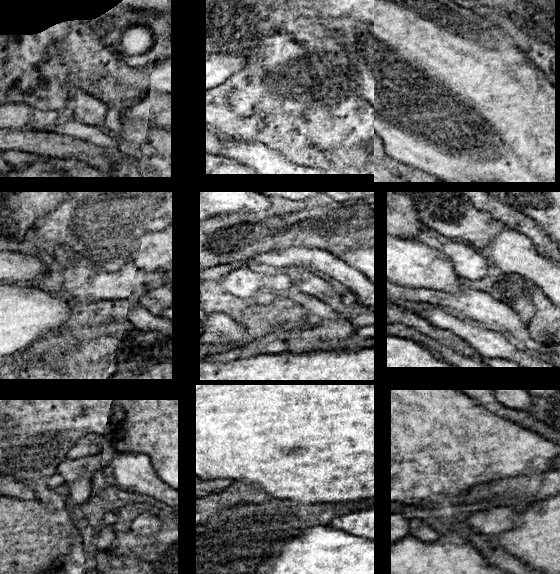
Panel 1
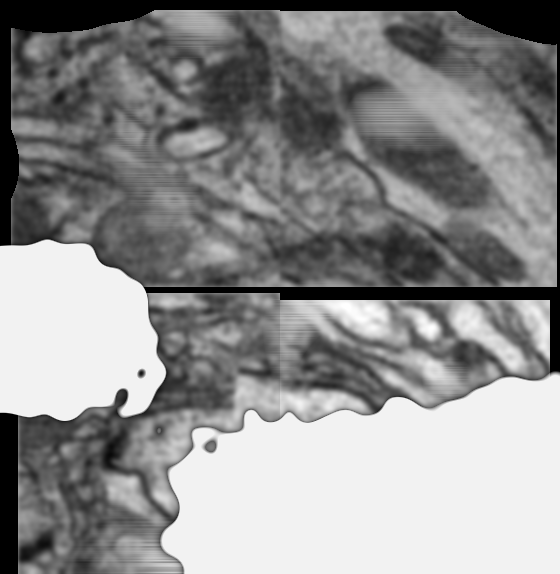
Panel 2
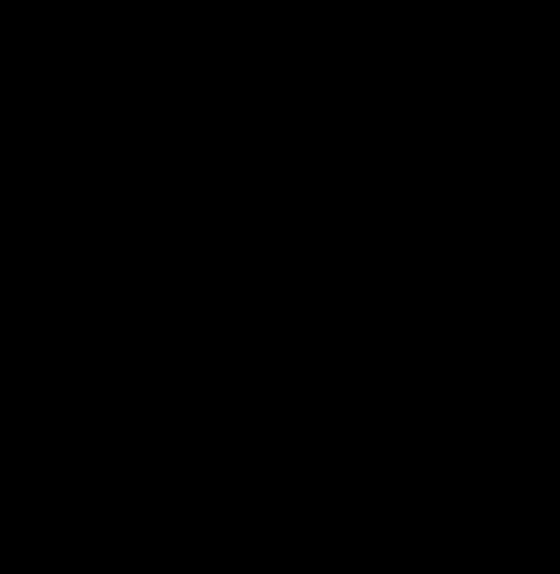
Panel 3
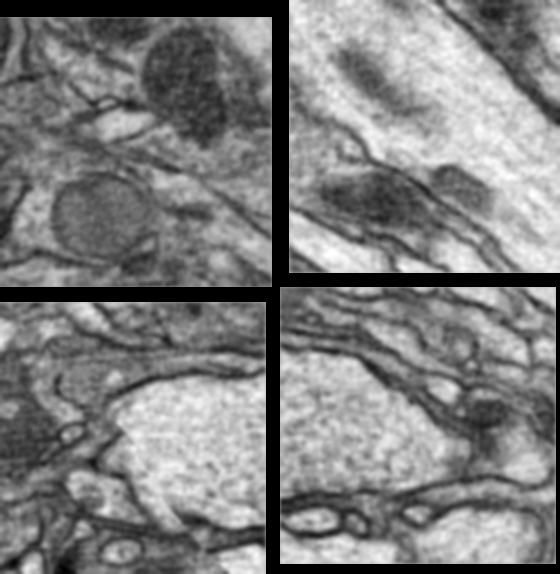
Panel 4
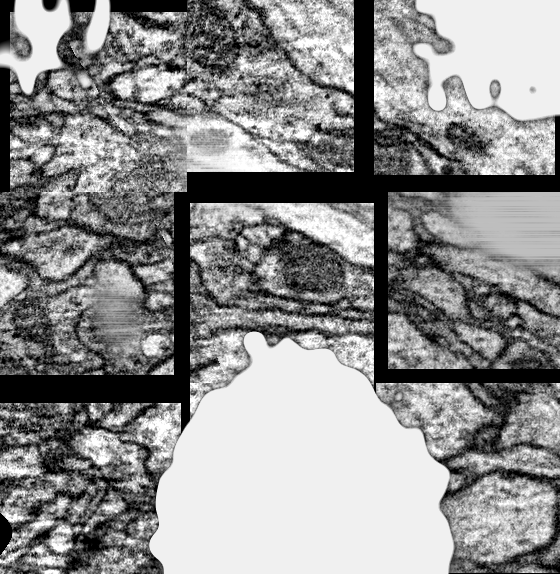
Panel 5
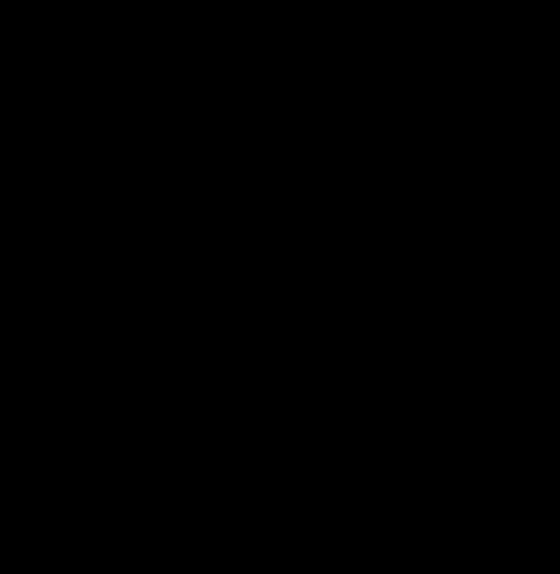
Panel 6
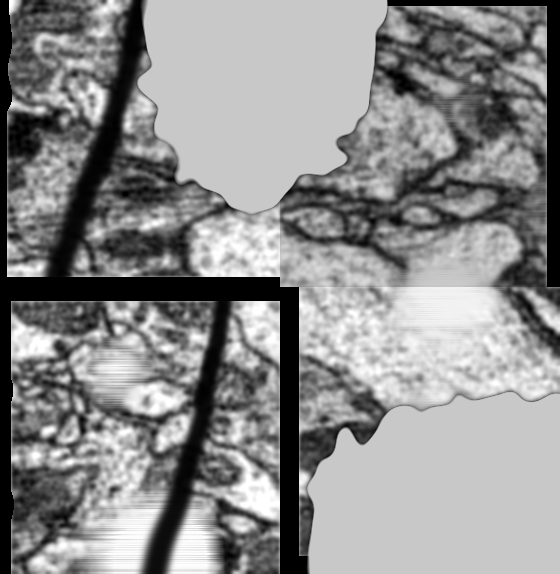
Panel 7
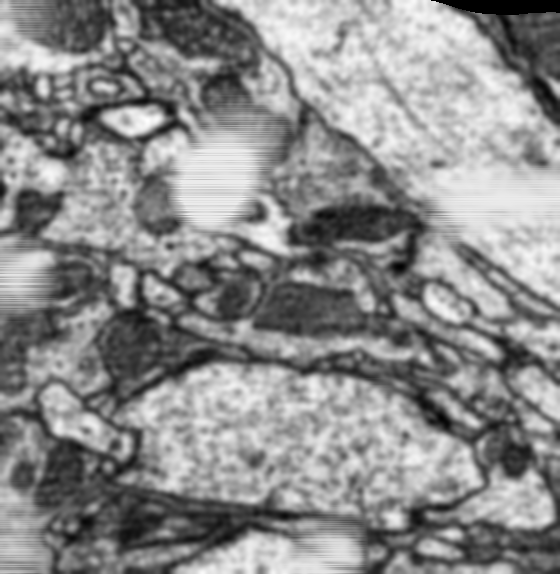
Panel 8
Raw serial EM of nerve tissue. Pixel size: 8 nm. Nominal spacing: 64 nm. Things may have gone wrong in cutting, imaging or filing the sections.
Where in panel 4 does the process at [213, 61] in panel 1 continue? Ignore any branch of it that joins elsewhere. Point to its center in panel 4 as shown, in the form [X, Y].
[116, 125]

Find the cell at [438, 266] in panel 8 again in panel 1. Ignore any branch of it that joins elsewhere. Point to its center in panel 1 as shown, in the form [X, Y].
[515, 252]

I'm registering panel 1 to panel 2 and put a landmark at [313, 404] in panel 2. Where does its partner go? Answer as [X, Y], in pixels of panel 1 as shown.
[364, 367]

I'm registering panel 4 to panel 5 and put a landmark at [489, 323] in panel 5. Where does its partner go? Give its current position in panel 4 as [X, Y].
[444, 368]

